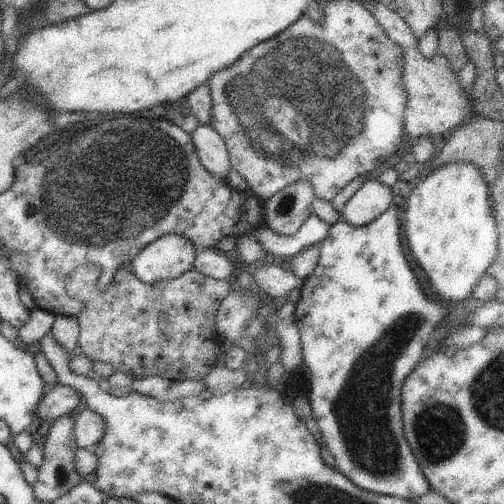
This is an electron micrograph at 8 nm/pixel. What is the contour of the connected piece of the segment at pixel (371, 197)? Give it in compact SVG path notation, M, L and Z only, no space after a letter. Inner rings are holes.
M374 175L363 182L350 197L341 210L341 218L355 227L364 226L386 212L394 200L392 194L392 187Z

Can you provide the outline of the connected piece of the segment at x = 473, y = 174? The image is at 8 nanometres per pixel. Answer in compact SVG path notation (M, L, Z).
M450 161L429 172L407 198L403 230L410 254L428 274L438 298L462 302L499 251L495 202L482 168L470 161Z

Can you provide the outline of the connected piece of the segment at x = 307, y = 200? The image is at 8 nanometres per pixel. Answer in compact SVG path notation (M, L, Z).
M310 179L287 184L265 201L265 224L276 234L291 237L312 215L315 188Z

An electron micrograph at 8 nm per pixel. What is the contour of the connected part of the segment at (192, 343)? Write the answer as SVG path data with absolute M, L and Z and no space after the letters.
M86 263L71 273L67 282L68 293L74 300L83 303L81 313L76 317L79 322L77 345L82 354L94 361L108 362L115 371L126 372L134 380L160 376L179 384L186 384L188 380L203 380L214 366L222 363L218 348L222 346L223 339L215 327L215 312L235 282L221 281L192 268L174 280L147 283L140 280L126 264L118 267L110 284L99 291L101 272L100 265Z

